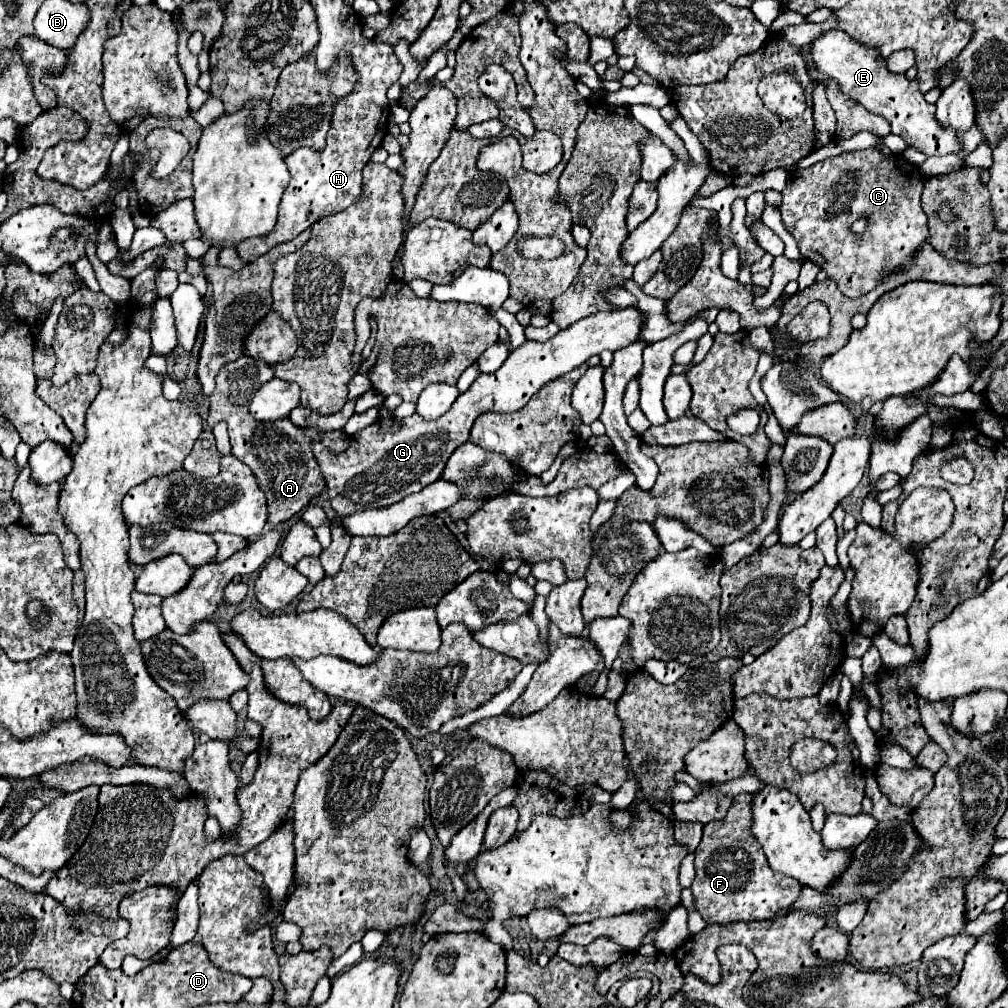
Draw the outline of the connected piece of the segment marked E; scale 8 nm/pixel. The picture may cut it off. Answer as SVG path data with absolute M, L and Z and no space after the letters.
M831 29L819 33L811 41L809 53L819 73L825 73L829 79L835 79L839 83L841 93L861 103L869 113L885 117L891 123L891 133L903 137L907 147L915 147L927 157L959 151L959 141L955 133L949 133L949 129L941 129L941 125L937 125L937 119L933 117L935 105L929 105L923 99L917 81L911 83L905 75L891 73L885 65L885 59L881 59L875 49L857 43L845 31Z

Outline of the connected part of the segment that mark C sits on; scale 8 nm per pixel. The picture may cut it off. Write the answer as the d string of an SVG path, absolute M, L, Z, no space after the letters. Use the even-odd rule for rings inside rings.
M863 149L841 153L807 169L793 171L787 177L787 187L781 193L783 199L779 211L785 229L797 239L801 255L805 259L817 261L819 267L825 269L827 275L837 283L841 293L853 299L879 287L887 275L905 271L905 267L913 265L917 251L929 241L927 215L921 205L921 191L923 177L919 173L919 167L901 159L899 155L891 155L887 159L877 149ZM861 215L869 217L869 233L865 233L865 237L853 237L849 225Z

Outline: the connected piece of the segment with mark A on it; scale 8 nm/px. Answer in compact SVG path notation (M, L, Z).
M249 355L225 365L215 379L217 387L211 395L209 419L223 419L229 425L233 455L241 459L245 465L249 465L251 471L255 473L259 487L267 495L269 523L277 525L293 517L295 513L299 513L325 487L321 467L317 465L317 459L311 451L313 443L321 441L331 453L337 455L349 447L349 437L345 433L329 435L329 433L321 433L315 429L297 429L291 421L281 421L275 425L275 429L271 429L271 425L263 425L255 421L253 417L249 417L247 407L255 393L255 383L265 383L269 379L273 379L273 367Z

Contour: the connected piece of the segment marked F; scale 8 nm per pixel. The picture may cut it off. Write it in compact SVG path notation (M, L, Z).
M743 793L737 797L737 801L731 803L727 815L719 821L711 821L703 827L703 839L695 851L695 881L691 885L693 891L693 907L699 911L699 915L707 923L733 923L733 921L761 921L771 919L779 909L789 907L801 891L801 885L783 873L775 873L757 841L749 833L751 825L751 813L749 813L749 793Z

